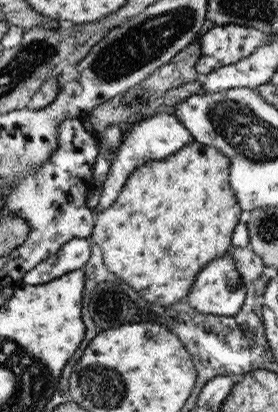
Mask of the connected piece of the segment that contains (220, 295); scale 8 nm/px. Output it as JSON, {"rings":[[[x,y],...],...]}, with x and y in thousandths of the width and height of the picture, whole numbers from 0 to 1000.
{"rings":[[[809,617],[712,660],[669,728],[709,757],[827,769],[874,743],[885,694],[835,624]]]}

